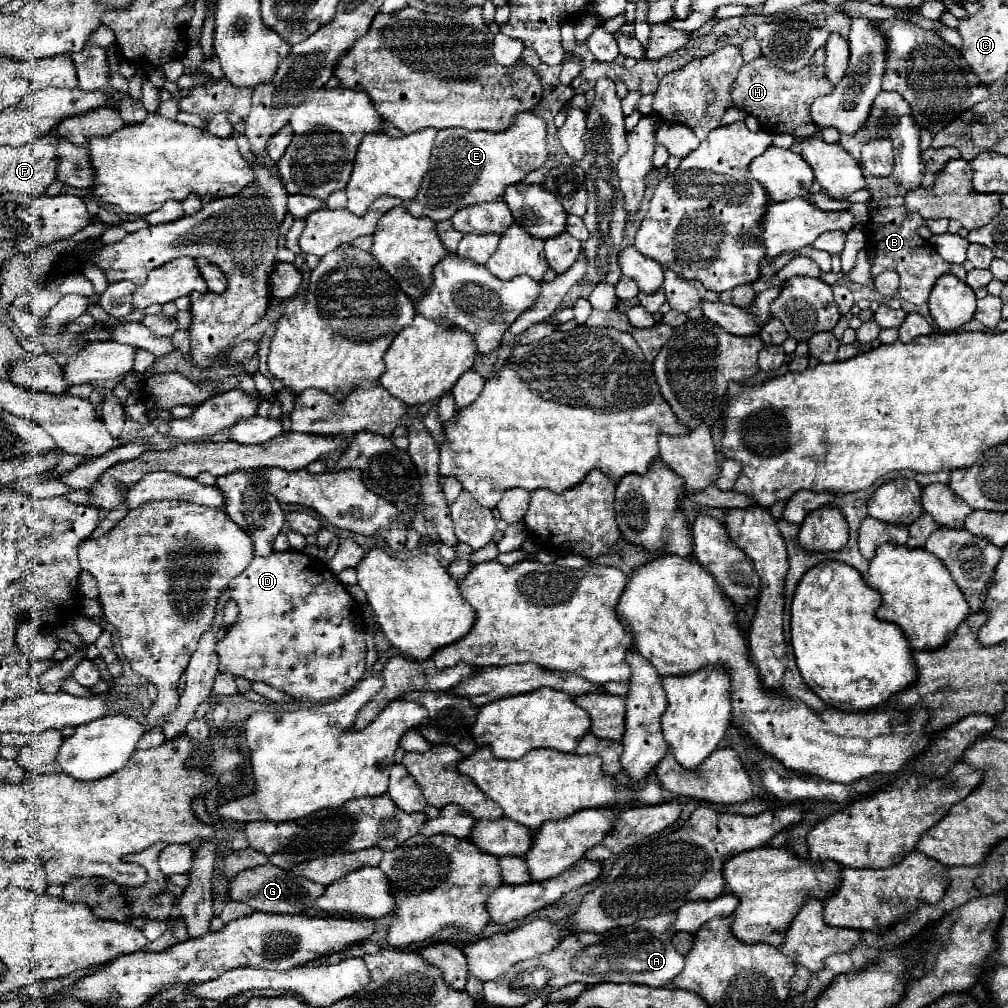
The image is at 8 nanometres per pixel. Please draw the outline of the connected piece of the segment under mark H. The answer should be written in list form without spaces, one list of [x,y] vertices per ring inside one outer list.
[[[759,56],[757,60],[743,64],[737,80],[731,86],[731,106],[755,116],[761,128],[769,134],[791,134],[795,138],[809,138],[817,132],[813,120],[809,118],[809,106],[815,98],[825,96],[833,90],[823,72],[823,62],[815,60],[805,70],[785,74],[771,64],[771,60]]]

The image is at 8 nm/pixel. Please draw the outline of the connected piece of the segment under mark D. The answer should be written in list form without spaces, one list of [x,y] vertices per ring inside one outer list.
[[[287,550],[281,554],[273,552],[267,558],[255,558],[249,568],[229,584],[231,600],[237,602],[239,616],[227,628],[225,638],[217,642],[219,672],[227,672],[249,682],[265,682],[287,692],[295,700],[323,702],[347,694],[365,678],[365,624],[359,622],[357,602],[333,572],[313,566],[297,572],[295,556],[307,554]]]

